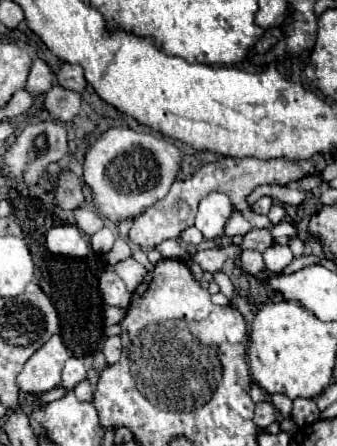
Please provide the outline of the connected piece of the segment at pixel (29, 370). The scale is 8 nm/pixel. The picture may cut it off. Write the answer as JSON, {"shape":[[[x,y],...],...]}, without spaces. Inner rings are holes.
{"shape":[[[53,335],[33,357],[25,363],[17,377],[17,385],[25,393],[45,393],[61,385],[61,371],[65,361],[71,357],[62,337]]]}

